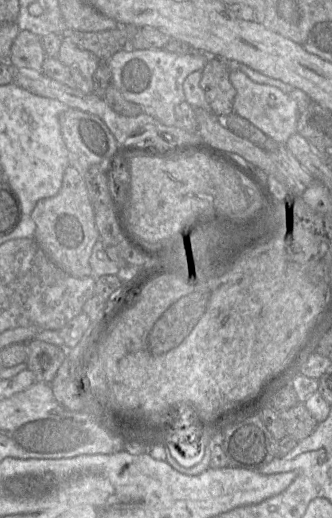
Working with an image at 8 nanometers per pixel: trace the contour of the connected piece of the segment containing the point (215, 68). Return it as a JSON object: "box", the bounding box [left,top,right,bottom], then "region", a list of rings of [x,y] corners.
{"box":[200,57,236,118],"region":[[[209,57],[204,68],[201,70],[202,77],[200,80],[200,87],[205,93],[205,97],[209,105],[211,106],[211,111],[219,118],[225,118],[229,114],[233,113],[233,102],[236,96],[236,90],[229,79],[229,68],[227,65],[227,61],[235,61],[235,60],[223,60],[216,57]]]}

